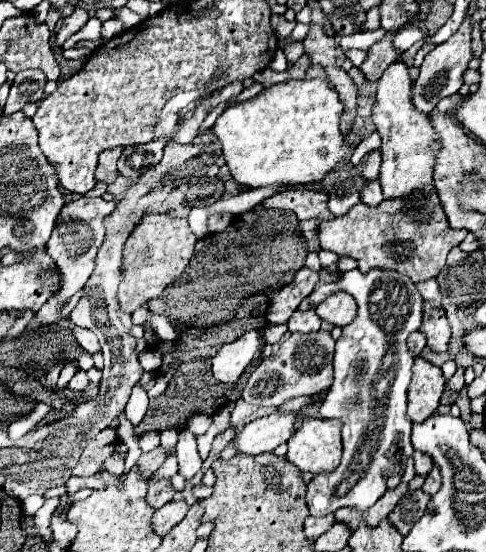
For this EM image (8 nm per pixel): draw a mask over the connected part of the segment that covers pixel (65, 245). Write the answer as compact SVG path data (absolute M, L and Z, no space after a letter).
M80 197L78 201L70 201L62 207L58 219L56 219L56 227L54 227L54 235L48 239L46 245L46 253L54 259L56 263L56 271L60 277L60 289L48 299L48 303L42 305L42 309L34 315L32 323L26 327L28 331L40 329L44 325L60 325L64 327L64 319L60 317L64 305L68 303L68 299L78 293L82 289L82 285L86 283L86 279L90 277L92 269L94 269L94 255L96 249L100 247L102 239L104 239L104 231L102 231L102 219L106 215L110 215L114 211L116 203L114 201L104 201L102 197Z

